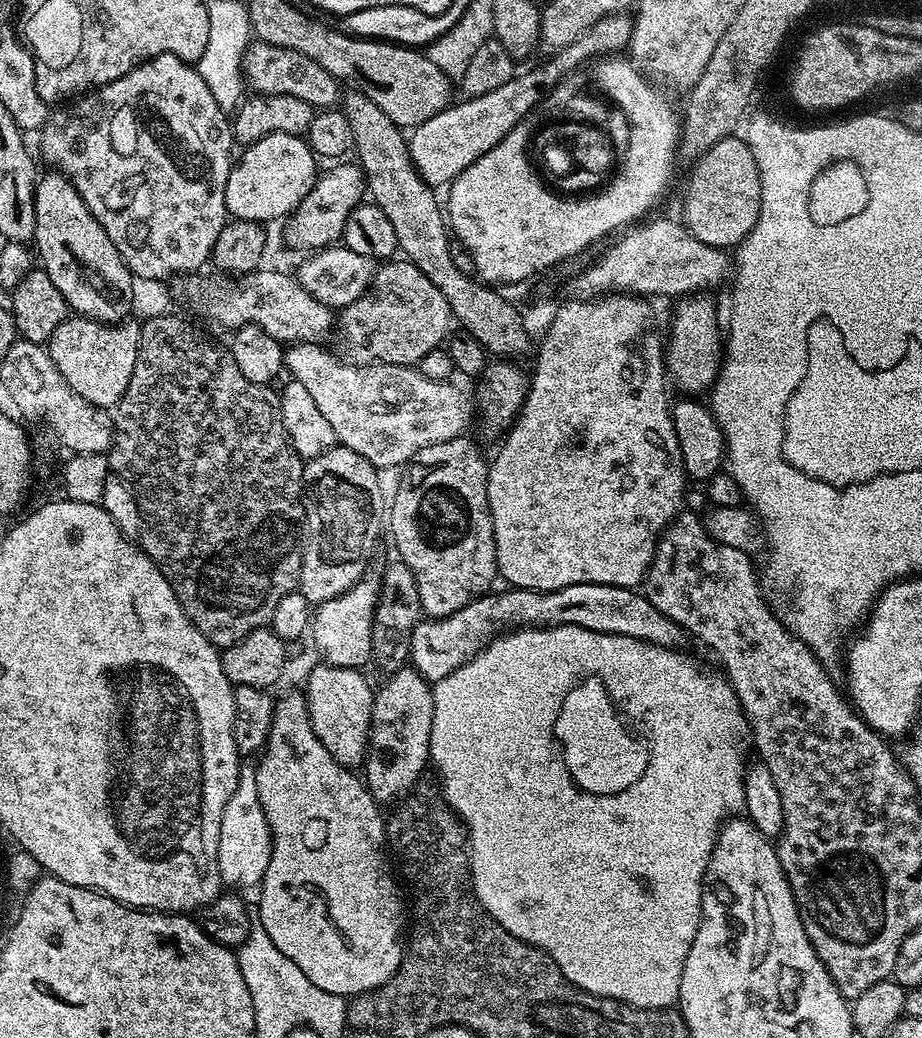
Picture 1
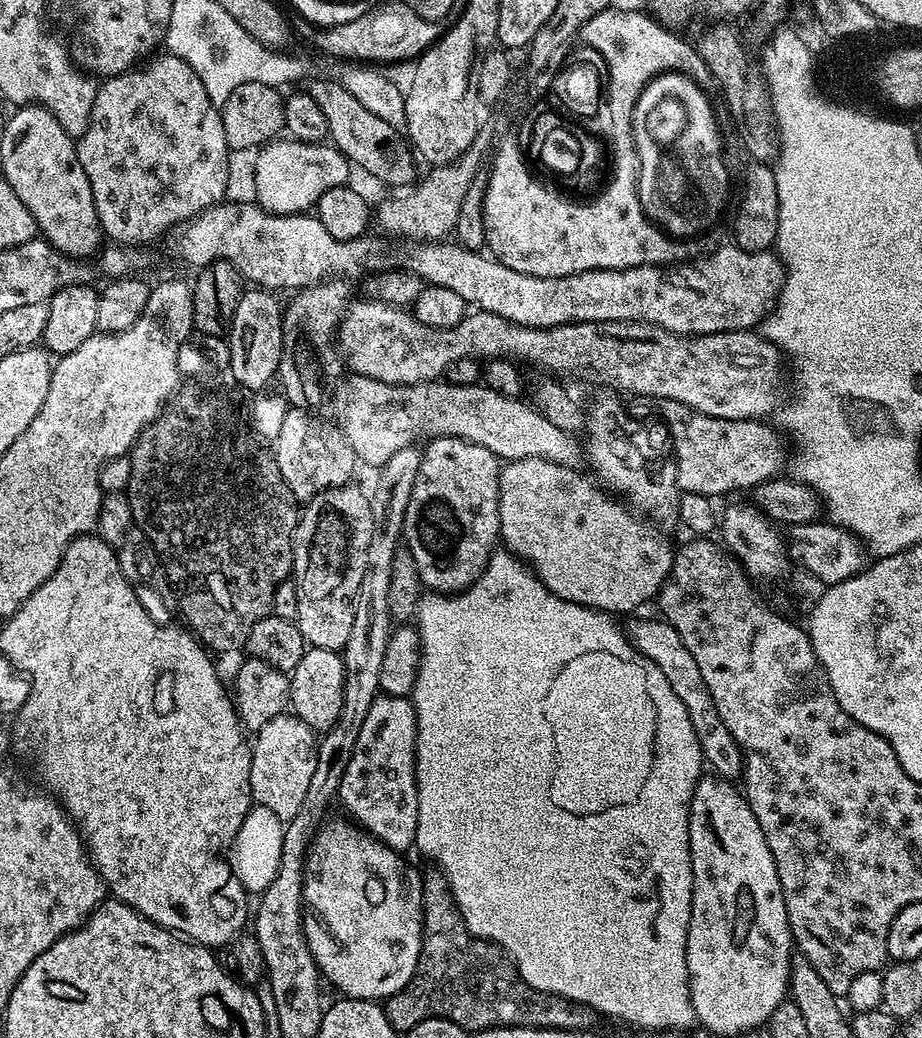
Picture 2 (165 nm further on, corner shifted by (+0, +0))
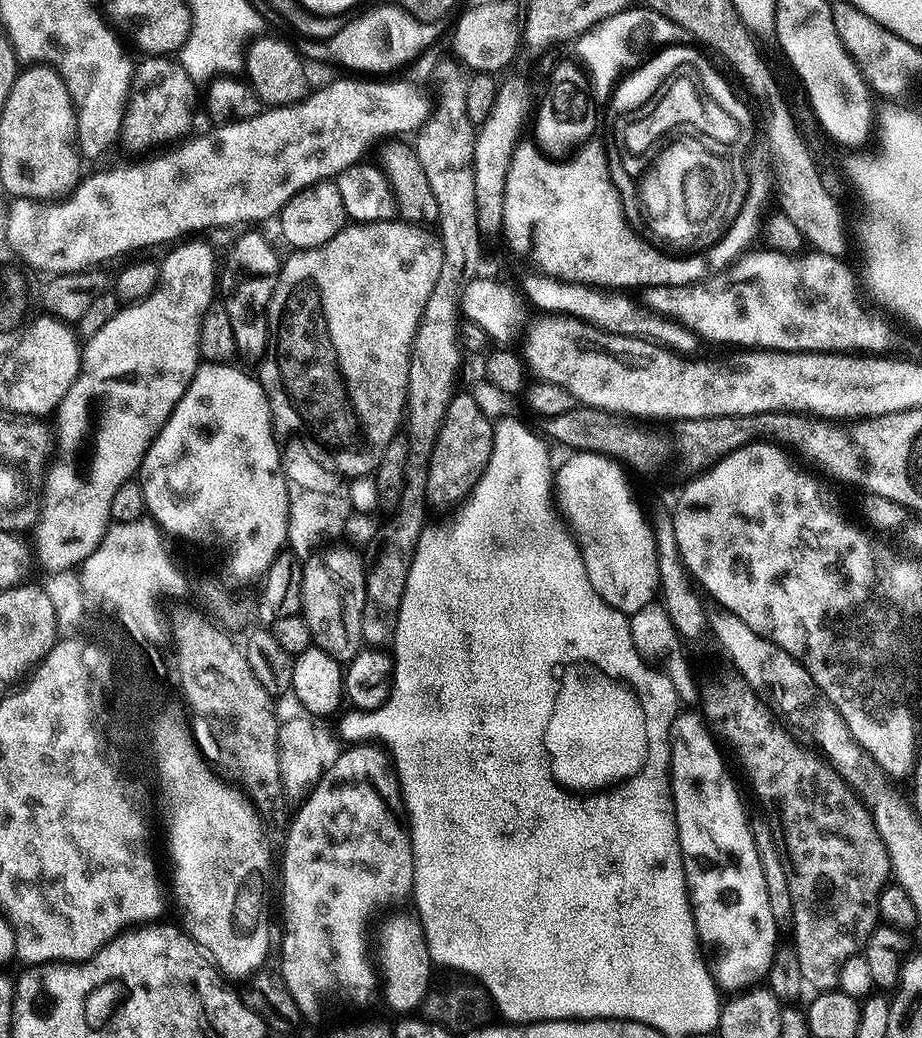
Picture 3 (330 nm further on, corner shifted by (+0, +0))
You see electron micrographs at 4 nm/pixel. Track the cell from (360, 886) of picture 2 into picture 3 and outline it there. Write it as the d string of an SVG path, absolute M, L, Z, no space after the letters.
M409 914L409 916L392 916L388 921L385 922L384 925L381 926L380 929L376 932L376 958L374 954L374 964L378 969L378 984L382 989L382 996L384 992L384 1000L389 1004L390 1007L393 1008L396 1012L402 1012L398 1014L412 1014L417 1011L420 1007L420 1003L424 1001L424 995L427 994L428 989L430 987L430 981L433 979L432 971L434 971L434 965L432 959L430 958L430 954L428 953L428 947L426 946L426 938L424 937L424 931L422 930L422 926L420 925L419 919L415 915Z

